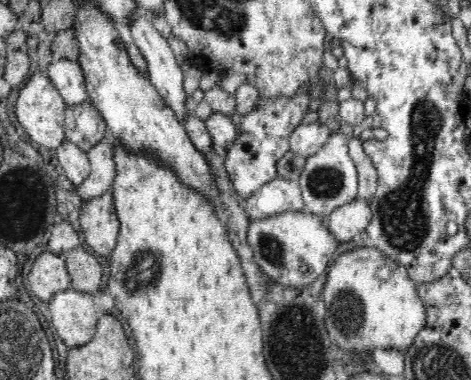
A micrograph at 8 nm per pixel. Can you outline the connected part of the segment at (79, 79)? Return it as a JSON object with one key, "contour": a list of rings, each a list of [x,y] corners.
{"contour":[[[54,59],[47,66],[46,74],[59,90],[66,106],[81,103],[87,98],[85,76],[78,60]]]}

